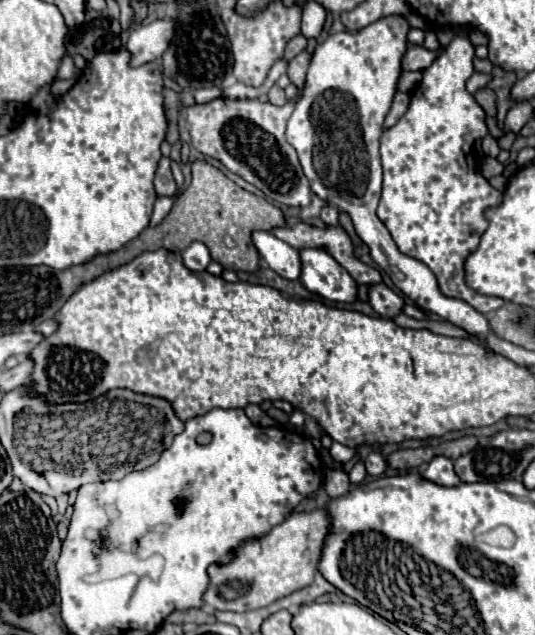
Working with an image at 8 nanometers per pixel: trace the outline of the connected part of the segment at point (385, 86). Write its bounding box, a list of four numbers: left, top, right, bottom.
[286,16,490,348]

